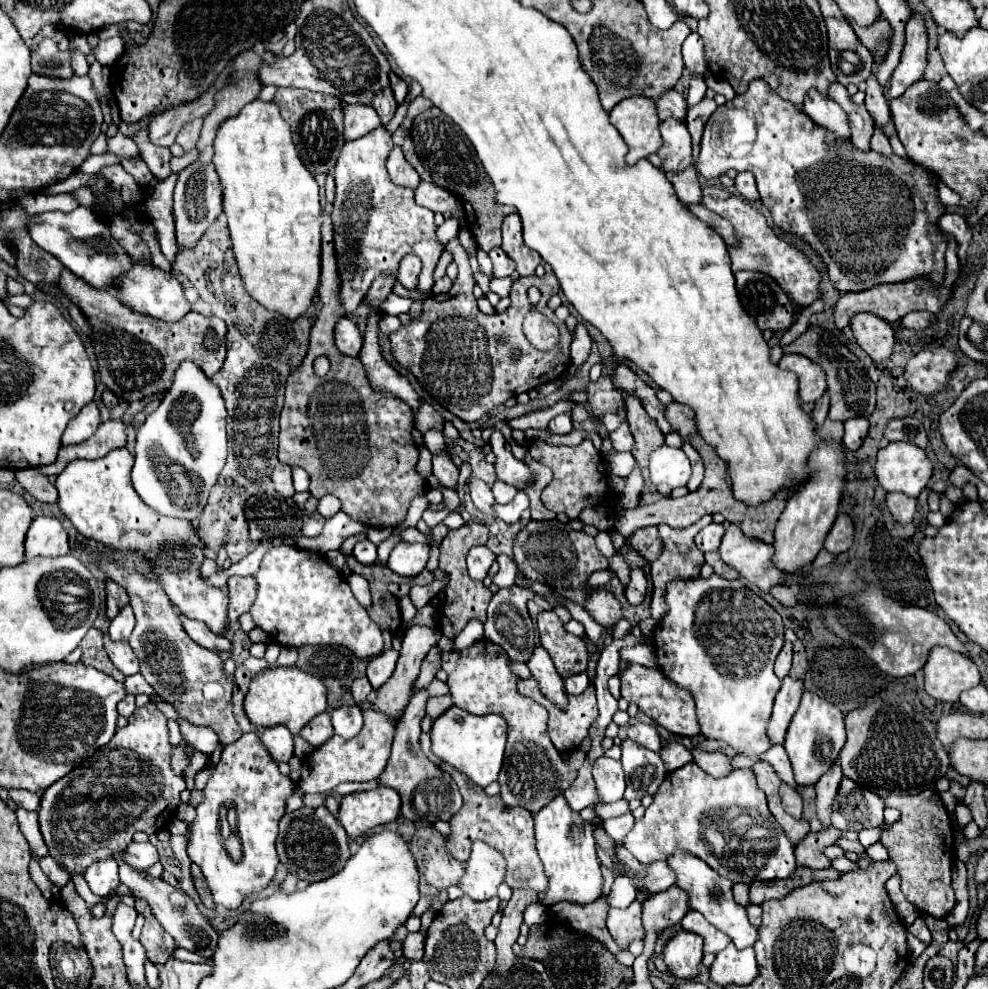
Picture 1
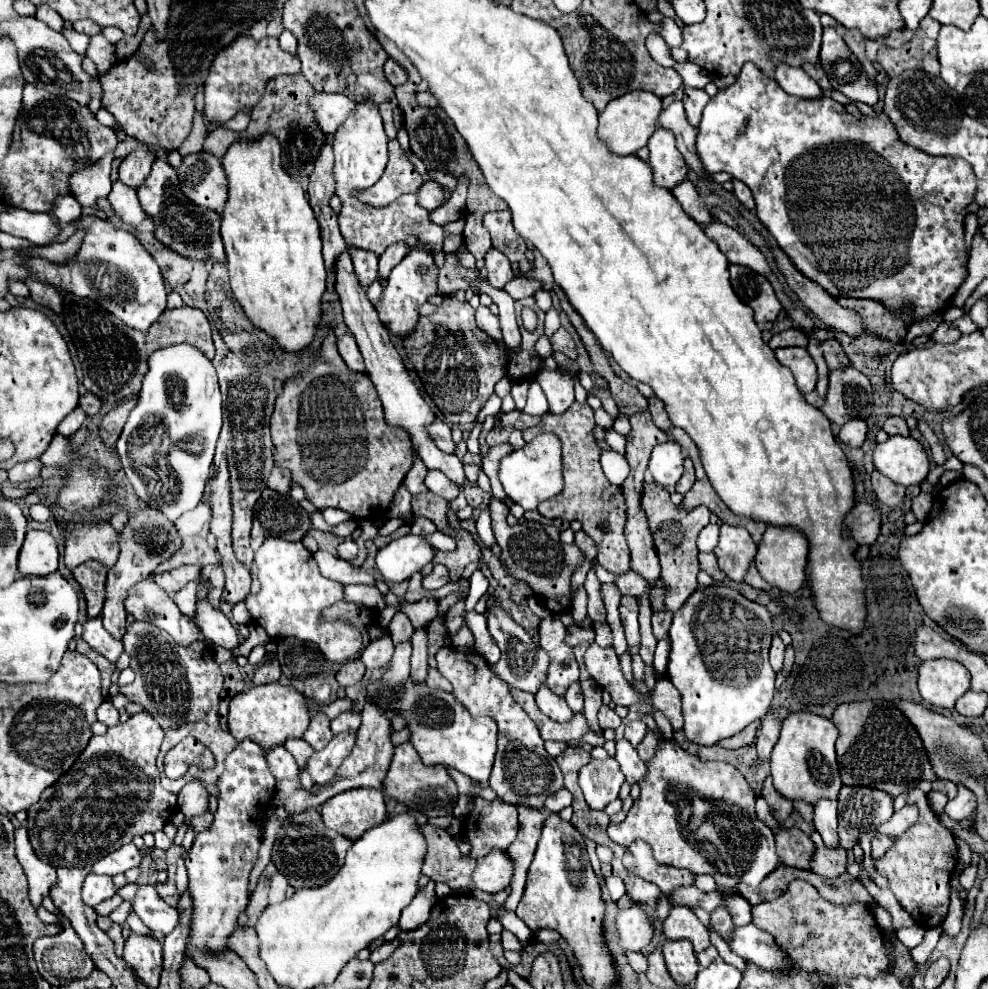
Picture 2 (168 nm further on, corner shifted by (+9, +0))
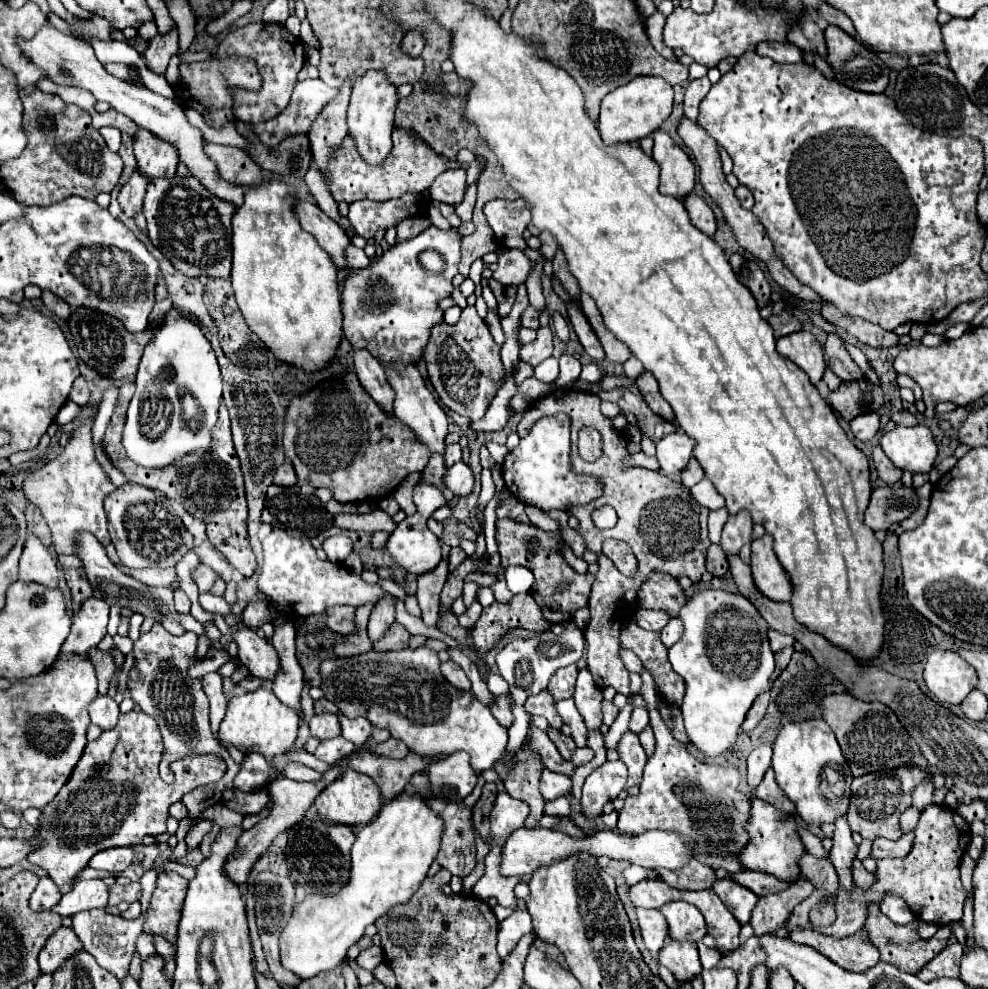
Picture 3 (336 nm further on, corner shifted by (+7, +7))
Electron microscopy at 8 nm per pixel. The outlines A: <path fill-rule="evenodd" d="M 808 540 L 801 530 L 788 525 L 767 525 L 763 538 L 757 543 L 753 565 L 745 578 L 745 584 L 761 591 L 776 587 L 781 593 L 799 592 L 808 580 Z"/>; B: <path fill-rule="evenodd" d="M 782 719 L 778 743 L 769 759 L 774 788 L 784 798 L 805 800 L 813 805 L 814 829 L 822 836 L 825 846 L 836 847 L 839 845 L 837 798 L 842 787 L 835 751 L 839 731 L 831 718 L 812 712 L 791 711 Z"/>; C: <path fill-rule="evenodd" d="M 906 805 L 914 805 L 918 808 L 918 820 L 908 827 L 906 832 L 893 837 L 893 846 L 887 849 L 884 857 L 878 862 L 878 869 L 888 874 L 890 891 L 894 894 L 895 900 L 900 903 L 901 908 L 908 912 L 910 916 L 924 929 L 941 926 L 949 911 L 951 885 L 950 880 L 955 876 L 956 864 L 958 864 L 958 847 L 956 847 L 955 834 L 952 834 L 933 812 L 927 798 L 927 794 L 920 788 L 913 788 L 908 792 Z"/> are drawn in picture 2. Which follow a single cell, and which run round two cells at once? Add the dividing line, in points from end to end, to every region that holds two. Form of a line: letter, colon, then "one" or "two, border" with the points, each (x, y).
A: two, border (754, 564), (759, 574), (773, 586)
B: two, border (836, 799), (821, 796), (812, 804)
C: one

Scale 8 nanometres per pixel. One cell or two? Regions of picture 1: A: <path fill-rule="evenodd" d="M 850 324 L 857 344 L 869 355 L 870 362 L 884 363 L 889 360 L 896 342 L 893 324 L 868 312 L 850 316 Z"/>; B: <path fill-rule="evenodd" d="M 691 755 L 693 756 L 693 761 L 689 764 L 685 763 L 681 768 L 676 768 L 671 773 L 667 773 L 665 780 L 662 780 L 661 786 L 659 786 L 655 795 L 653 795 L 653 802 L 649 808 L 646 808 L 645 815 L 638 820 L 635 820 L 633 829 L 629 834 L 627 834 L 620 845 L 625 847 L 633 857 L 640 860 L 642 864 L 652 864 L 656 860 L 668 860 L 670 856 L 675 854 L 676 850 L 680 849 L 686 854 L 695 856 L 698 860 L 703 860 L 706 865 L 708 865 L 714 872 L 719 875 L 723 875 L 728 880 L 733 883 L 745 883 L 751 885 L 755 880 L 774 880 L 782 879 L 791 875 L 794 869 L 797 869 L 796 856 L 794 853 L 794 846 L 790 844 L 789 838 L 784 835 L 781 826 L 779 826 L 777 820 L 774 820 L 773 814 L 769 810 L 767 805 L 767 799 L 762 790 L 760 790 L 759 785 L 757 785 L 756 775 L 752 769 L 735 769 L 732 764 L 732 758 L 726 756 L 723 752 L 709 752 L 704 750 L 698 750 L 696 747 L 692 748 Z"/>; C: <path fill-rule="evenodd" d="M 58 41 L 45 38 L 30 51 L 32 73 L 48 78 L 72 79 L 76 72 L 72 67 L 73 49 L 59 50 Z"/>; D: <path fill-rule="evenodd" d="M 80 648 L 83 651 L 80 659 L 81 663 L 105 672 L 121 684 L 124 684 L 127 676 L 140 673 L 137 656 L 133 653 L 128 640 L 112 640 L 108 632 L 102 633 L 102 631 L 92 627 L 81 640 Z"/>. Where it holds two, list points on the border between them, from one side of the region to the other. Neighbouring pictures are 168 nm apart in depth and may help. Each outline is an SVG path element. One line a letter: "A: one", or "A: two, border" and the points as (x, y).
A: one
B: two, border (693, 761), (713, 776), (721, 776), (735, 770)
C: one
D: two, border (103, 633), (103, 649), (106, 655), (126, 676)

